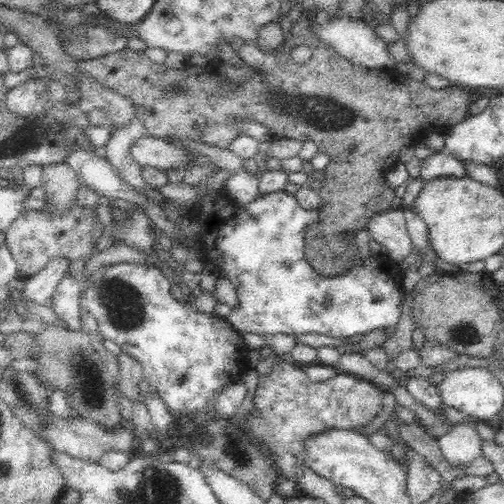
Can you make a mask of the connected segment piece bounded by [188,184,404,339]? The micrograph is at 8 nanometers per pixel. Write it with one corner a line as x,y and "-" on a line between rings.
224,184
219,190
198,196
188,203
189,212
202,223
200,242
201,256
213,260
220,276
230,279
237,290
238,306
232,308
227,315
227,322
240,334
256,333
266,336
270,334
301,334
317,333
330,337
348,339
356,335
365,335
372,330
386,330
397,327
402,312
401,295
403,292
402,276
390,272
392,264
370,253
370,235
364,229
356,229
352,234
353,245
357,250
357,260
353,267
343,273
324,276
317,273
306,260
304,250
305,230
310,223
318,223
319,209
302,208
294,194
287,191
272,192
264,196
256,196
248,207
235,205
228,200

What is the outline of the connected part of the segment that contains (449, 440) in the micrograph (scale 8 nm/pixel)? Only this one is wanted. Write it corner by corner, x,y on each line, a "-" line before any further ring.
468,419
463,424
452,424
448,432
437,439
445,461
458,468
474,462
482,454
483,439
474,427
475,421

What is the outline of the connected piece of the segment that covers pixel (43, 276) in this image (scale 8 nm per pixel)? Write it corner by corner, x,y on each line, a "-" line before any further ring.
64,257
50,260
42,270
26,279
21,302
25,302
26,305
28,301
46,305
72,263
70,259

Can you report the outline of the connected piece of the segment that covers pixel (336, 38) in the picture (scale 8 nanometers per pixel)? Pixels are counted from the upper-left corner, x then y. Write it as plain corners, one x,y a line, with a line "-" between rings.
315,16
312,19
312,31
316,37
334,47
334,50
347,58
352,64
367,68
368,70
379,69
396,73
396,63
394,57
388,51
388,43
376,34
370,24
362,20
354,20
347,16
328,16
326,24
317,24

